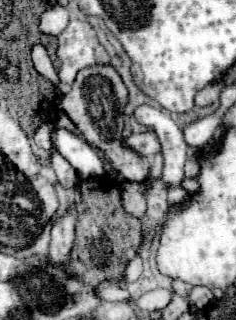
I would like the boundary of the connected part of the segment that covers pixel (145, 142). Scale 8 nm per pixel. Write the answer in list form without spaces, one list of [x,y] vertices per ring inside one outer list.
[[[152,131],[140,133],[140,135],[130,135],[124,139],[124,147],[132,149],[134,153],[142,157],[154,157],[160,151],[160,143]]]

